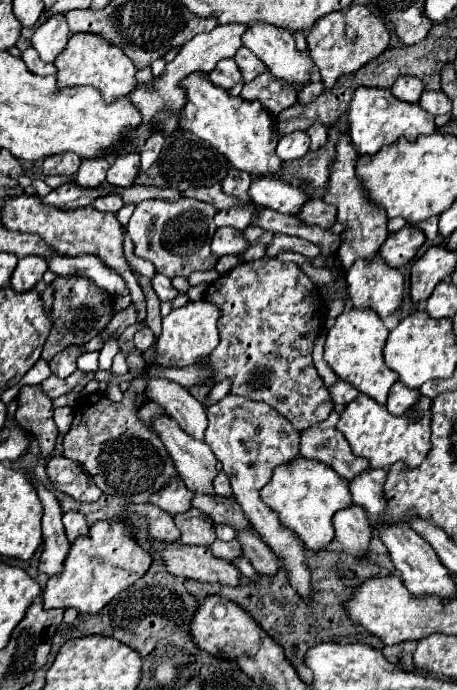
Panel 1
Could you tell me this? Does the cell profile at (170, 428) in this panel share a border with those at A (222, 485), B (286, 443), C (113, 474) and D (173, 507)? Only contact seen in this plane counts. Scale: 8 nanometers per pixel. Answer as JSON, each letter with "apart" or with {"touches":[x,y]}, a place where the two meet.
{"A":{"touches":[213,482]},"B":{"touches":[211,450]},"C":{"touches":[166,449]},"D":{"touches":[185,484]}}

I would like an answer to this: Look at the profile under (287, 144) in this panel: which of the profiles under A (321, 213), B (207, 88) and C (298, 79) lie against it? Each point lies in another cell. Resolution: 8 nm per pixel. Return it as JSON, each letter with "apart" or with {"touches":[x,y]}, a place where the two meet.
{"A":"apart","B":{"touches":[275,150]},"C":"apart"}

